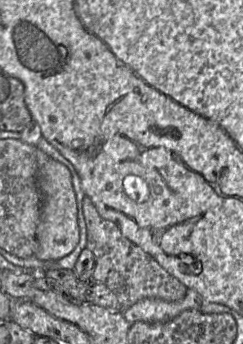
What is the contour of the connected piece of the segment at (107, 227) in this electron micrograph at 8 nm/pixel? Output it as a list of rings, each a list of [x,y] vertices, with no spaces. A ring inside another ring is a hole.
[[[87,196],[83,199],[82,209],[87,230],[86,247],[95,258],[91,280],[105,284],[115,294],[121,311],[145,298],[161,299],[167,302],[185,298],[187,287],[171,276],[149,254],[124,237],[114,222],[103,219]]]

